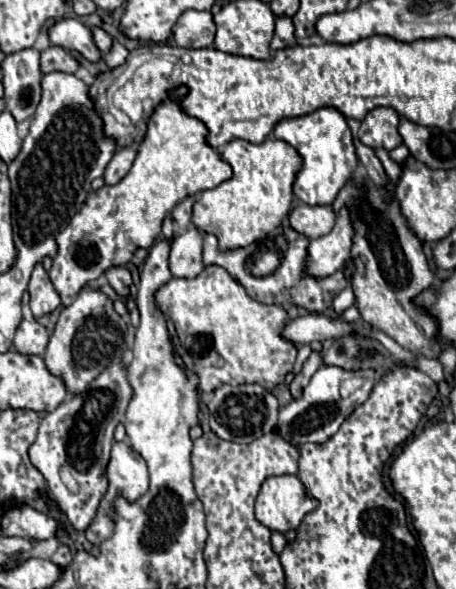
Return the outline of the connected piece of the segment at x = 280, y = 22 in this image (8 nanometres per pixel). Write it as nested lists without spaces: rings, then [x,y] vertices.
[[[277,17],[275,19],[275,35],[271,39],[271,49],[279,51],[279,49],[287,49],[293,47],[295,35],[293,35],[293,23],[289,17]]]

